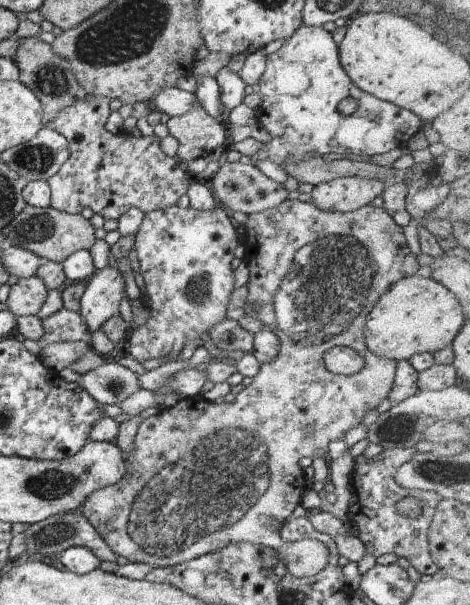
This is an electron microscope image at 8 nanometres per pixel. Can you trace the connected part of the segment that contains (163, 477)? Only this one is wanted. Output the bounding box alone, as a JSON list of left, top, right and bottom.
[80,199,419,577]

